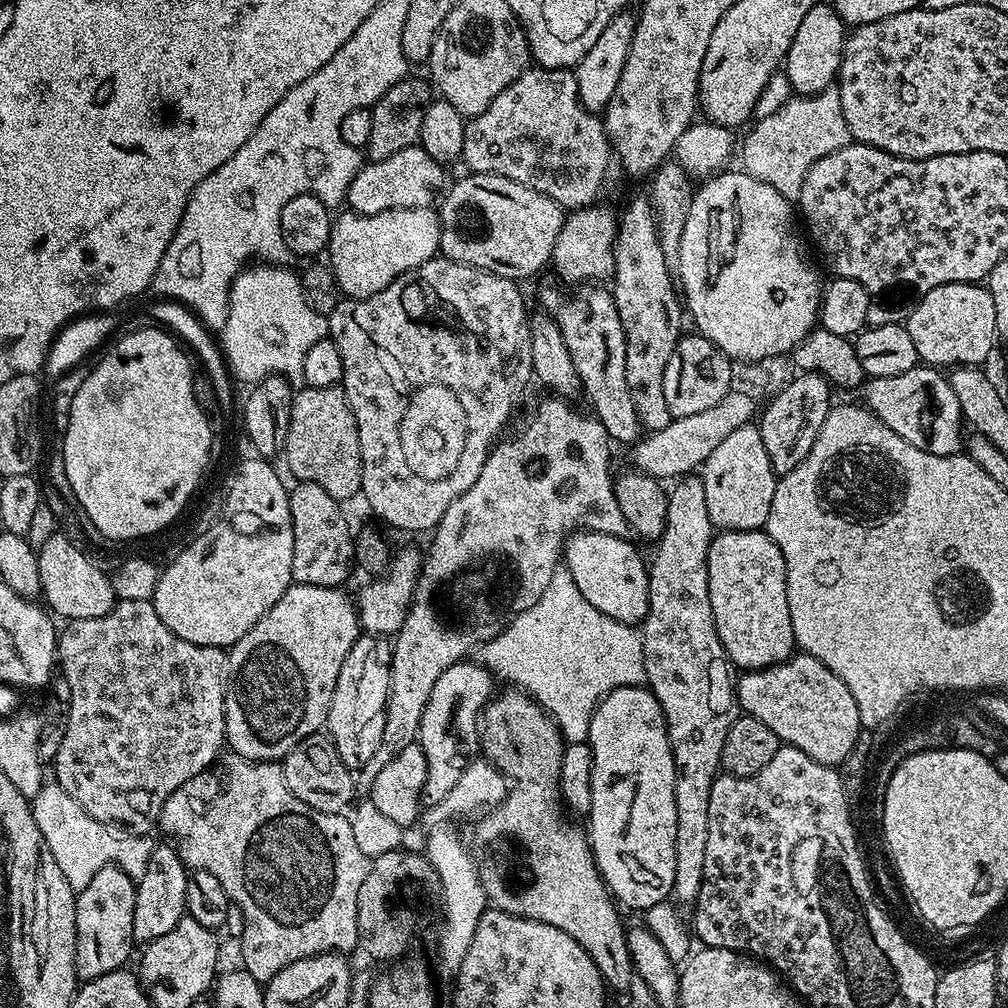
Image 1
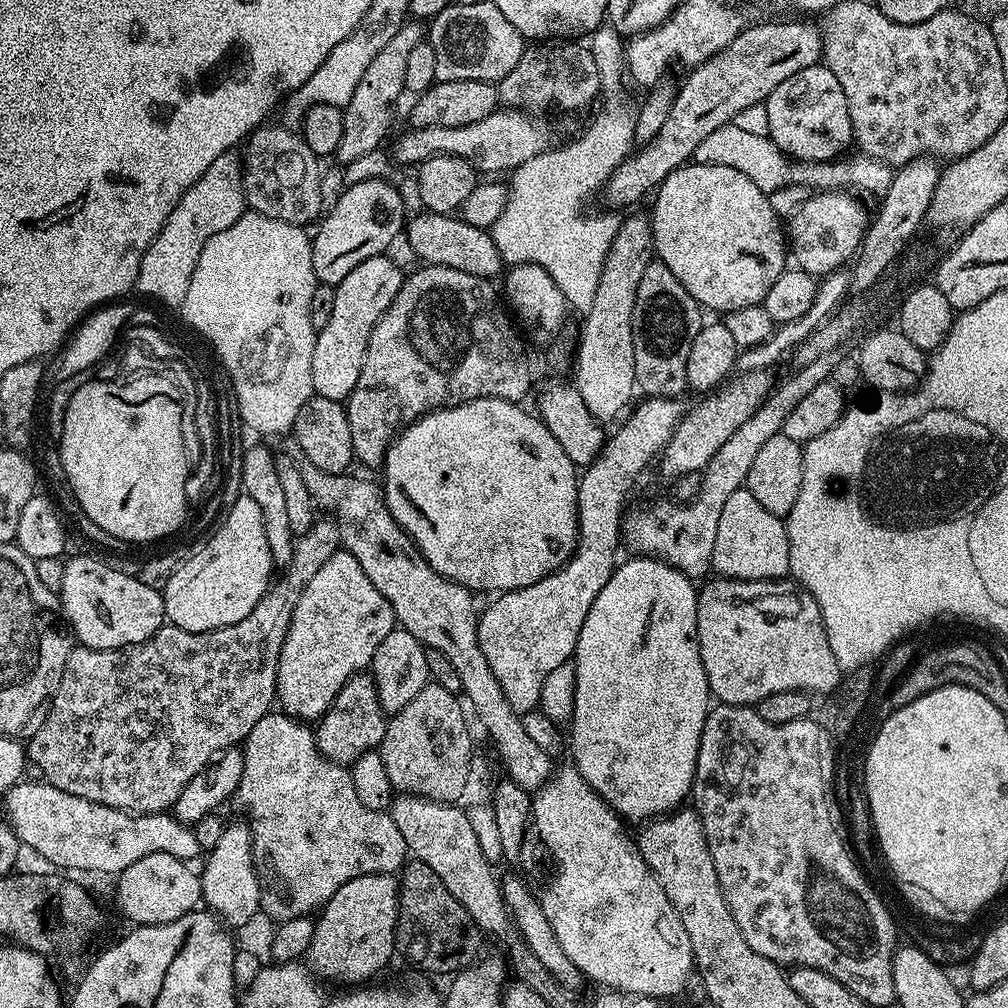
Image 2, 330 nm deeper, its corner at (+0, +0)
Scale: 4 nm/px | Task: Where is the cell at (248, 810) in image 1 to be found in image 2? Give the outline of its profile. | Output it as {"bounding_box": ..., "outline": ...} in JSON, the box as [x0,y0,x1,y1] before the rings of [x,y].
{"bounding_box":[234,710,409,922],"outline":[[[280,710],[269,711],[268,715],[258,718],[254,730],[250,730],[250,734],[243,740],[242,751],[244,754],[242,776],[236,787],[234,800],[235,803],[238,802],[244,807],[244,812],[248,815],[246,823],[252,832],[252,861],[256,864],[256,877],[260,883],[260,912],[263,915],[268,915],[270,919],[276,920],[275,922],[293,920],[303,916],[311,917],[313,913],[323,908],[324,903],[336,893],[338,886],[346,886],[346,882],[350,882],[350,878],[358,878],[375,872],[392,874],[404,867],[409,851],[398,826],[394,826],[391,815],[387,811],[366,810],[366,806],[362,806],[362,802],[358,802],[351,771],[345,765],[330,762],[320,753],[316,745],[316,733],[307,723],[286,716]]]}

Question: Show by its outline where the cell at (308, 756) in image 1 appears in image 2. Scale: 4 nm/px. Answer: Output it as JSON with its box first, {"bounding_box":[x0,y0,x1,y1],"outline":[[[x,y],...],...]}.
{"bounding_box":[315,671,388,766],"outline":[[[367,671],[351,676],[338,690],[332,707],[320,717],[315,725],[318,750],[330,762],[350,766],[362,754],[377,751],[388,729],[388,720],[378,702],[378,690],[374,678]]]}

